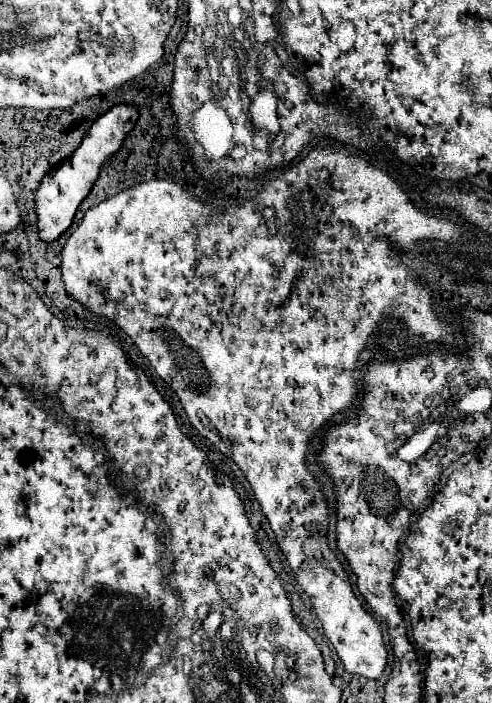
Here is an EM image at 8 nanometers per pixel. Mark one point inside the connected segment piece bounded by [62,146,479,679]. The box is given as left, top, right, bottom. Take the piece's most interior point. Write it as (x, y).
(262, 364)

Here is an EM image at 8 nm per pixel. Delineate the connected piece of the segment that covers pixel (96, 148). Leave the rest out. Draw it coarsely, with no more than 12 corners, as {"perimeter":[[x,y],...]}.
{"perimeter":[[114,105],[74,155],[44,175],[34,197],[38,237],[72,225],[138,107]]}

